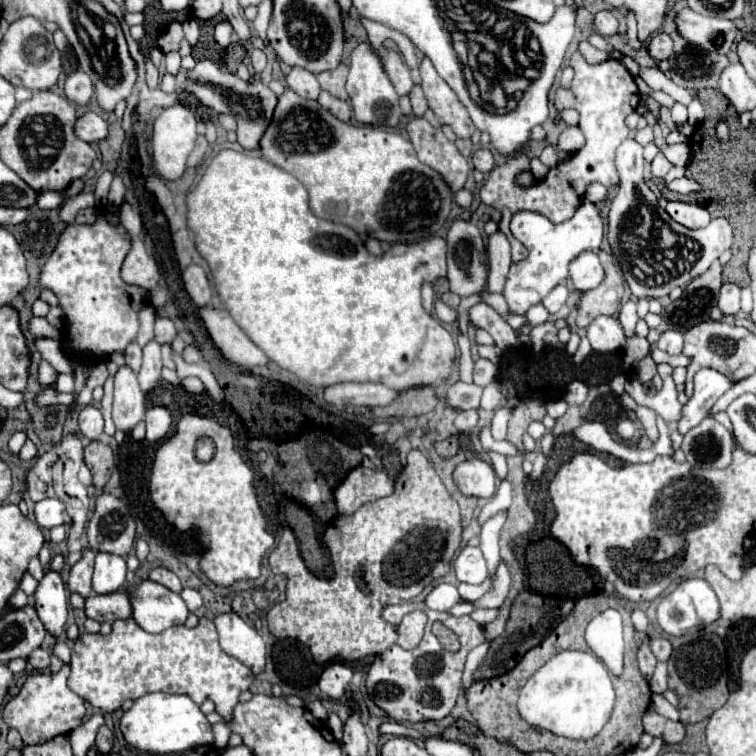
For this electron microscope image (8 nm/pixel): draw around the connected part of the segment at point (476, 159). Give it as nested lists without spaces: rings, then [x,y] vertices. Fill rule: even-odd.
[[[487,147],[475,151],[475,155],[473,155],[473,165],[475,165],[475,169],[479,169],[481,173],[489,173],[489,171],[493,169],[493,153],[491,153]]]

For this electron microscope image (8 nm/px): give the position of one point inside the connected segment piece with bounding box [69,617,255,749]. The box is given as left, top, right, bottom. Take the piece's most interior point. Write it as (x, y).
(128, 663)

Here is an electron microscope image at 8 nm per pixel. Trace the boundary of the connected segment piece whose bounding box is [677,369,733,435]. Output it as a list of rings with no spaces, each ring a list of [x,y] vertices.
[[[701,369],[695,375],[695,391],[689,401],[681,409],[681,419],[677,421],[677,431],[685,435],[689,429],[699,425],[705,417],[709,417],[715,401],[731,387],[733,383],[715,369]]]

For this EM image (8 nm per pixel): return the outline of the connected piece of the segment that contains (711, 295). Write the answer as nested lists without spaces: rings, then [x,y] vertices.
[[[715,261],[703,275],[695,277],[683,291],[683,295],[673,301],[663,315],[663,323],[657,331],[675,329],[685,333],[697,323],[709,321],[711,309],[717,305],[721,289],[721,263]]]

